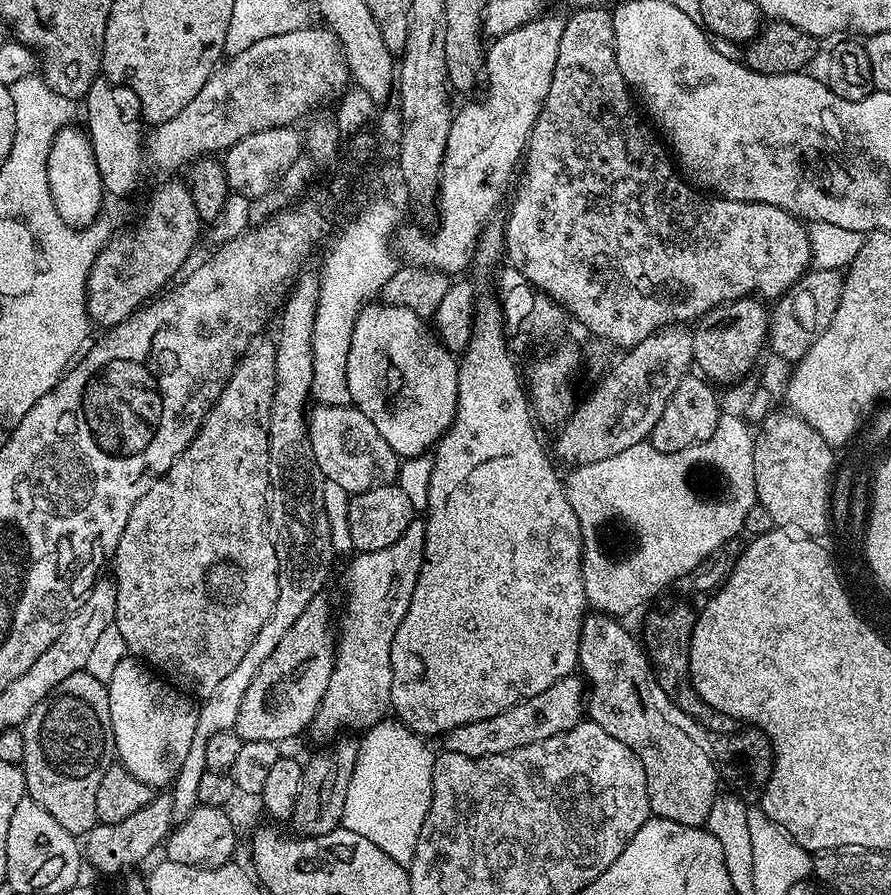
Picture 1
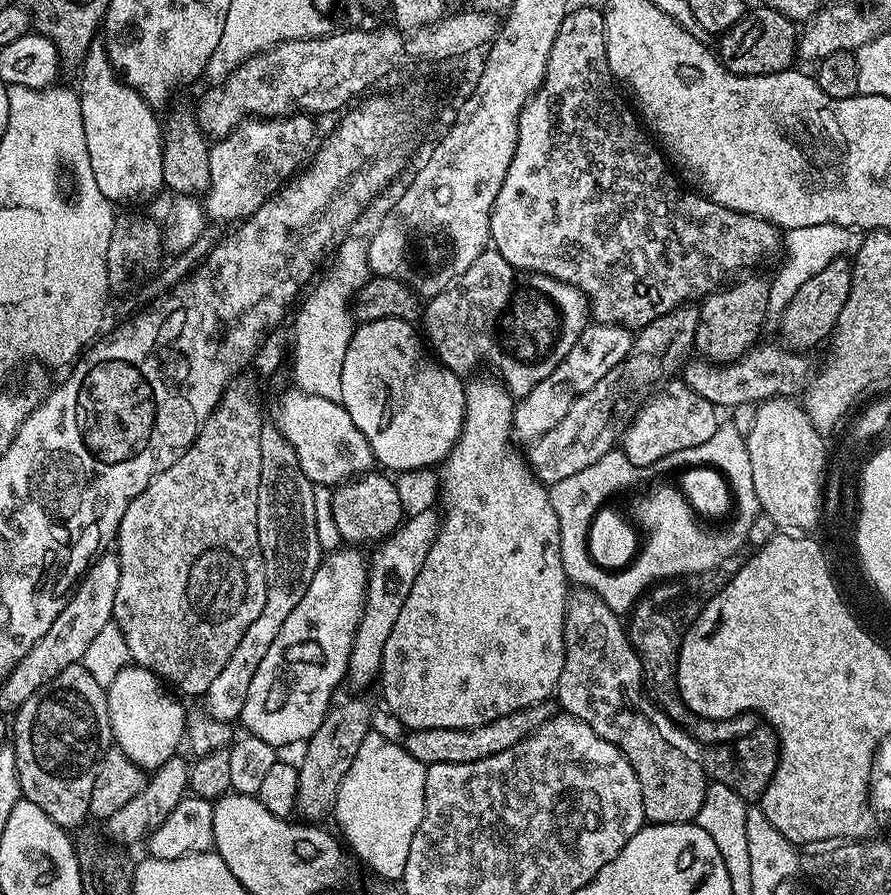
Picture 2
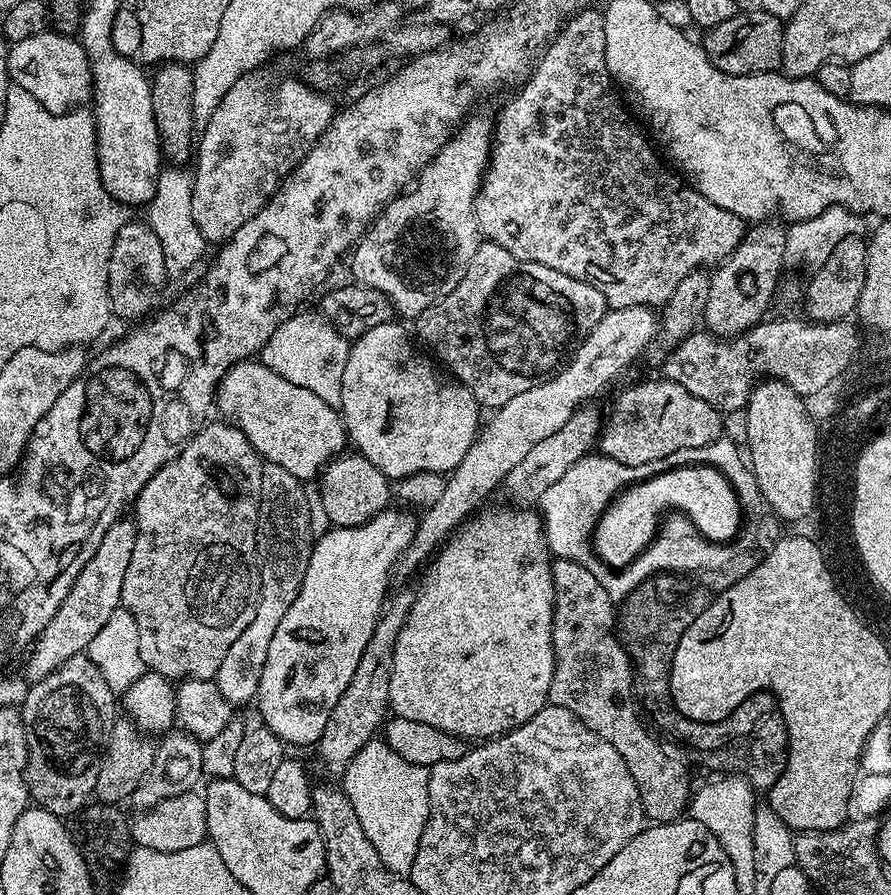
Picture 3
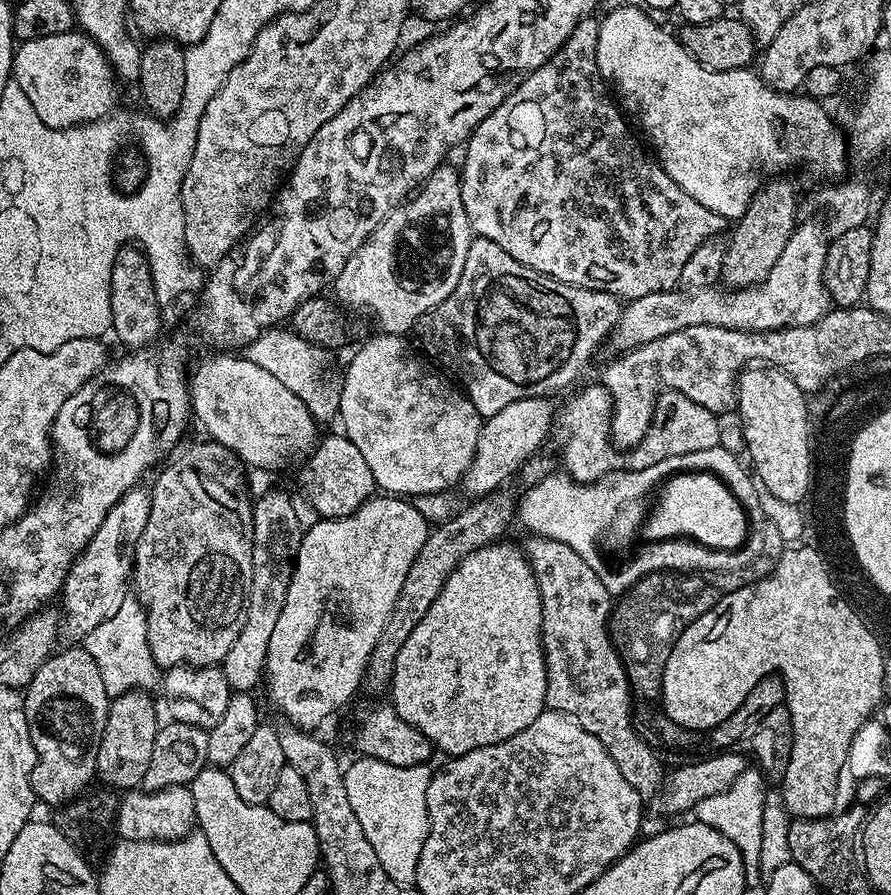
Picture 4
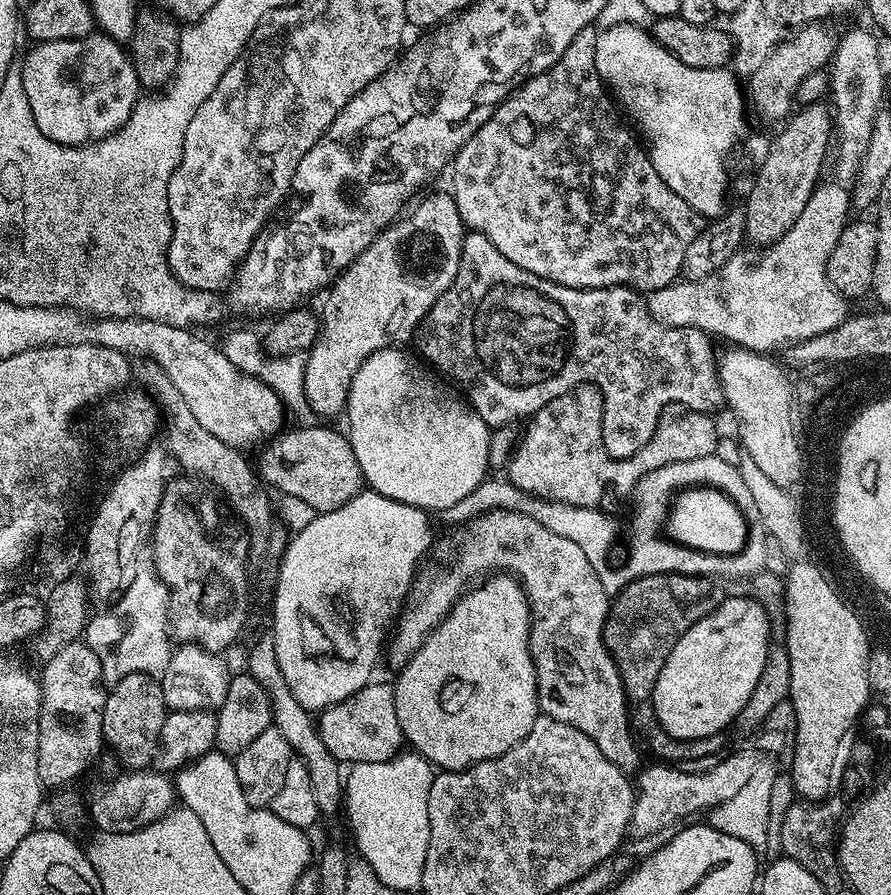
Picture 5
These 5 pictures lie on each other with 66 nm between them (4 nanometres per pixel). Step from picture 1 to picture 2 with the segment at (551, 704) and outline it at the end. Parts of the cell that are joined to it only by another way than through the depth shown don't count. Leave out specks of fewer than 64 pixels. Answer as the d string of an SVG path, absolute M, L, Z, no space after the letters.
M548 702L535 704L473 728L417 728L407 733L406 750L425 766L438 762L478 762L478 758L490 758L490 754L510 750L510 746L552 719L554 709L550 705Z

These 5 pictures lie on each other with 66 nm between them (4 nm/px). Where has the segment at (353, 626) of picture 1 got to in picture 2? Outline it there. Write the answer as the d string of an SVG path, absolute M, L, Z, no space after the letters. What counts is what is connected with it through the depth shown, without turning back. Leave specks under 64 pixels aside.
M435 507L423 511L422 514L408 516L404 523L377 547L380 549L370 556L368 597L364 600L364 613L356 631L348 663L347 679L350 684L352 680L354 687L364 688L371 680L373 683L379 677L386 638L390 638L390 630L394 622L398 622L398 614L402 614L406 598L410 598L410 586L414 586L414 578L418 578L418 570L422 570L422 562L426 562L426 554L430 554L430 546L434 546L441 519L441 513Z

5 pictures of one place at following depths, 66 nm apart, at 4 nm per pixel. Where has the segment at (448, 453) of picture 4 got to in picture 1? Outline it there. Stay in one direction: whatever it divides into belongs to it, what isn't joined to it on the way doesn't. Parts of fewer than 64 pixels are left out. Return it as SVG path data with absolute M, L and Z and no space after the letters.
M368 302L361 307L358 318L354 322L354 334L350 338L350 358L346 362L346 382L350 386L352 404L358 410L362 410L362 414L366 414L366 418L370 418L370 422L374 422L374 426L378 426L378 434L382 434L382 438L386 438L386 442L390 442L390 448L396 452L397 456L401 458L421 456L435 445L452 424L458 406L458 370L460 366L457 357L440 343L434 335L433 329L429 325L429 329L424 325L427 324L425 317L414 314L414 310L406 310L406 306L383 302L372 303L376 302Z

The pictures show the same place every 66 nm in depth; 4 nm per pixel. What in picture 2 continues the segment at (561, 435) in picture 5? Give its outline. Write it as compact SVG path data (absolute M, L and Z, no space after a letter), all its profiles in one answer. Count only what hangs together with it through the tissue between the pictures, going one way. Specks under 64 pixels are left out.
M673 378L637 408L632 423L624 431L622 451L628 459L643 466L670 454L678 454L678 450L697 448L702 446L702 442L710 442L710 438L714 438L714 430L718 430L722 423L719 415L716 405L702 398L702 394L695 392L683 379Z

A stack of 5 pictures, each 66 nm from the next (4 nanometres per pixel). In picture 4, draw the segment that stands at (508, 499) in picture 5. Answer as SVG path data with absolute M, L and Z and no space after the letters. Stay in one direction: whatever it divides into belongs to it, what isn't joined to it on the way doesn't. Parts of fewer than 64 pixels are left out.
M718 447L710 450L694 450L694 454L678 454L678 458L662 458L662 462L654 462L654 466L646 466L646 470L633 472L617 470L591 482L577 482L564 474L559 474L560 476L549 474L535 486L529 487L525 496L523 494L519 497L518 520L520 524L522 522L529 528L527 530L529 533L545 536L554 542L566 542L566 546L570 546L570 550L580 555L589 564L590 570L594 570L594 574L602 578L602 586L606 586L606 590L613 594L627 592L643 576L663 573L665 571L663 568L699 568L699 570L733 568L733 565L744 564L749 557L753 556L753 553L762 552L762 534L754 534L750 546L746 546L742 554L728 554L728 556L708 552L708 544L702 542L694 532L668 534L668 536L662 536L658 548L652 548L650 552L646 552L632 568L628 568L628 572L618 576L606 574L606 568L598 564L596 552L600 550L612 556L612 544L608 534L608 526L612 524L612 520L622 520L616 516L620 516L628 504L634 504L634 498L642 500L648 488L658 478L662 478L664 474L676 468L710 468L712 466L716 472L726 474L728 480L742 480L742 500L746 502L744 508L748 508L746 510L748 516L754 518L754 528L763 528L766 520L760 513L760 507L757 507L756 494L753 491L753 473L745 465L744 469L740 461L742 460L739 455Z

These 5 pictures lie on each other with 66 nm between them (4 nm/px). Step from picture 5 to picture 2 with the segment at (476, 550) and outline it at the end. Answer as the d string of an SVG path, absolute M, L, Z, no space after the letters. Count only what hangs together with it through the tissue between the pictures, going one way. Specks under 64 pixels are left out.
M576 586L568 593L568 613L564 619L564 665L562 666L562 674L556 683L554 694L556 698L560 698L560 704L564 707L561 709L567 715L586 722L586 726L590 726L590 730L594 730L594 734L606 738L606 742L610 742L623 750L626 759L634 766L634 774L638 774L638 786L642 786L642 810L647 823L690 824L697 819L710 783L710 777L704 773L704 764L699 760L700 751L702 751L701 745L654 703L653 697L646 691L643 662L641 662L640 656L632 645L631 640L628 639L625 621L614 610L610 610L610 606L606 606L606 602L592 588Z

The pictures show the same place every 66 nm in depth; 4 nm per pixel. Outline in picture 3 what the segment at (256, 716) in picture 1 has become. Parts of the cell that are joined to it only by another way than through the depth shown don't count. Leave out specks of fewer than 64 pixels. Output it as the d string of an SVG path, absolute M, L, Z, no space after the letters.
M392 511L379 512L362 526L333 527L312 545L310 566L306 566L306 578L298 590L298 598L294 598L294 606L286 610L278 630L274 630L274 639L262 666L262 682L258 682L254 701L254 708L264 719L261 720L263 727L270 729L285 745L315 745L331 711L354 678L358 662L389 599L388 579L392 576L392 567L398 564L416 536L417 517L408 512Z

